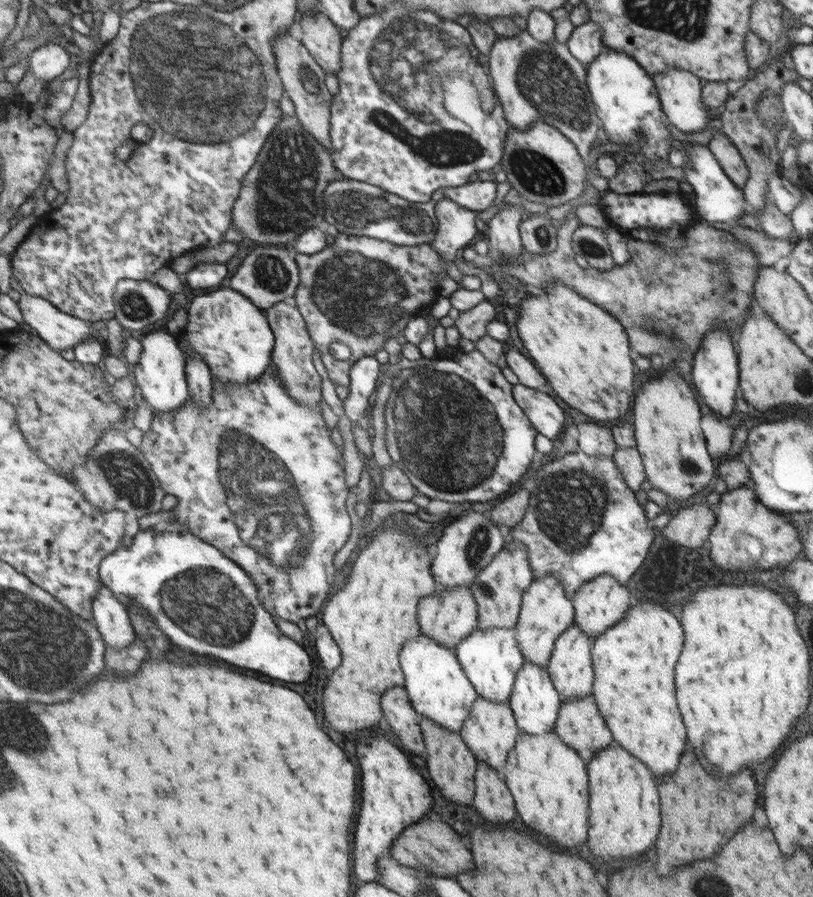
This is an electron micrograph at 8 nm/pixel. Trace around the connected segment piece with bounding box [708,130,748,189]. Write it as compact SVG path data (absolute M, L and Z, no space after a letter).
M718 130L716 134L711 136L711 140L708 142L708 148L711 154L714 154L715 160L719 163L725 176L737 188L742 189L748 177L748 170L738 150L722 134L721 130Z

